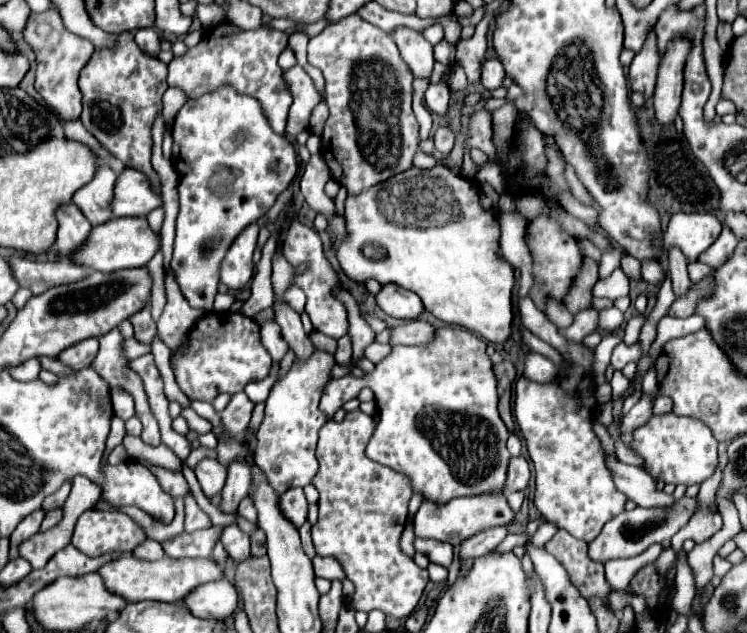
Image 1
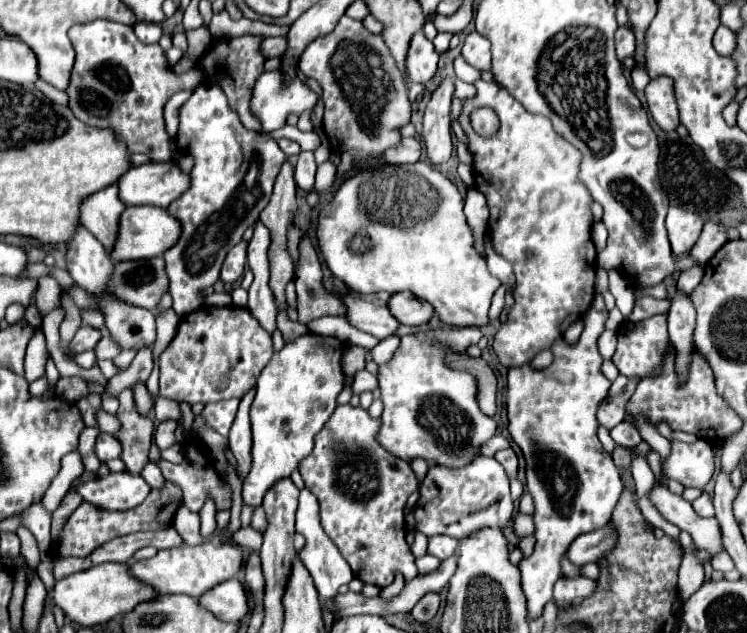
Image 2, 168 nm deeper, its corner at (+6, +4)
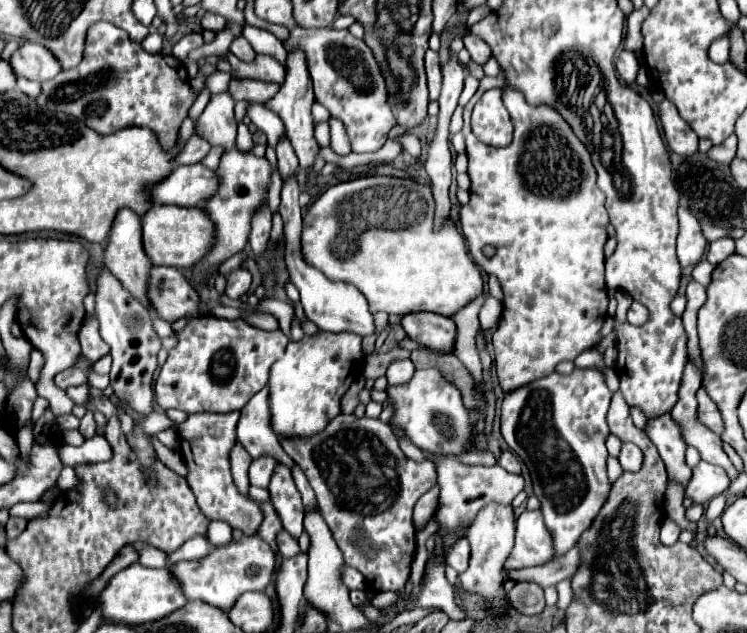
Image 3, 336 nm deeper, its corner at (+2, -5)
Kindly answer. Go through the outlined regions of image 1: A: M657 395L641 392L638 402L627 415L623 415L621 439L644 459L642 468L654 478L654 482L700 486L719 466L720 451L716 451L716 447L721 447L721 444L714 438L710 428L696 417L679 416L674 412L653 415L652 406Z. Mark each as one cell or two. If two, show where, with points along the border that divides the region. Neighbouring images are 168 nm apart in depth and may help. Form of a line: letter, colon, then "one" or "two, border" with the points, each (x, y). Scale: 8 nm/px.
A: two, border (652, 414), (644, 424), (639, 425), (630, 434), (629, 445)

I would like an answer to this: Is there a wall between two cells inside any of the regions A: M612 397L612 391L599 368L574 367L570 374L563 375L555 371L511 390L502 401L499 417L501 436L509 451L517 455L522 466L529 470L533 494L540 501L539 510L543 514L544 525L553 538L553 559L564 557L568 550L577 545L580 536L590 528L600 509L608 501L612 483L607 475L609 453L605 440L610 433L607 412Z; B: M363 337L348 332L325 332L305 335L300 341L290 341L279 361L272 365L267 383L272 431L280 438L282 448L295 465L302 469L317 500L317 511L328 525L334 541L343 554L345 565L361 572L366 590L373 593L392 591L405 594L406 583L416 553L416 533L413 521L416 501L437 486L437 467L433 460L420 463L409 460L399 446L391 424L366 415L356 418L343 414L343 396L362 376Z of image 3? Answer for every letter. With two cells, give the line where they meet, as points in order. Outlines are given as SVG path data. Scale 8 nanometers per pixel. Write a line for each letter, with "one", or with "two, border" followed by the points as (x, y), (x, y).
A: one
B: two, border (342, 413), (339, 413), (321, 431), (310, 437), (280, 439)

